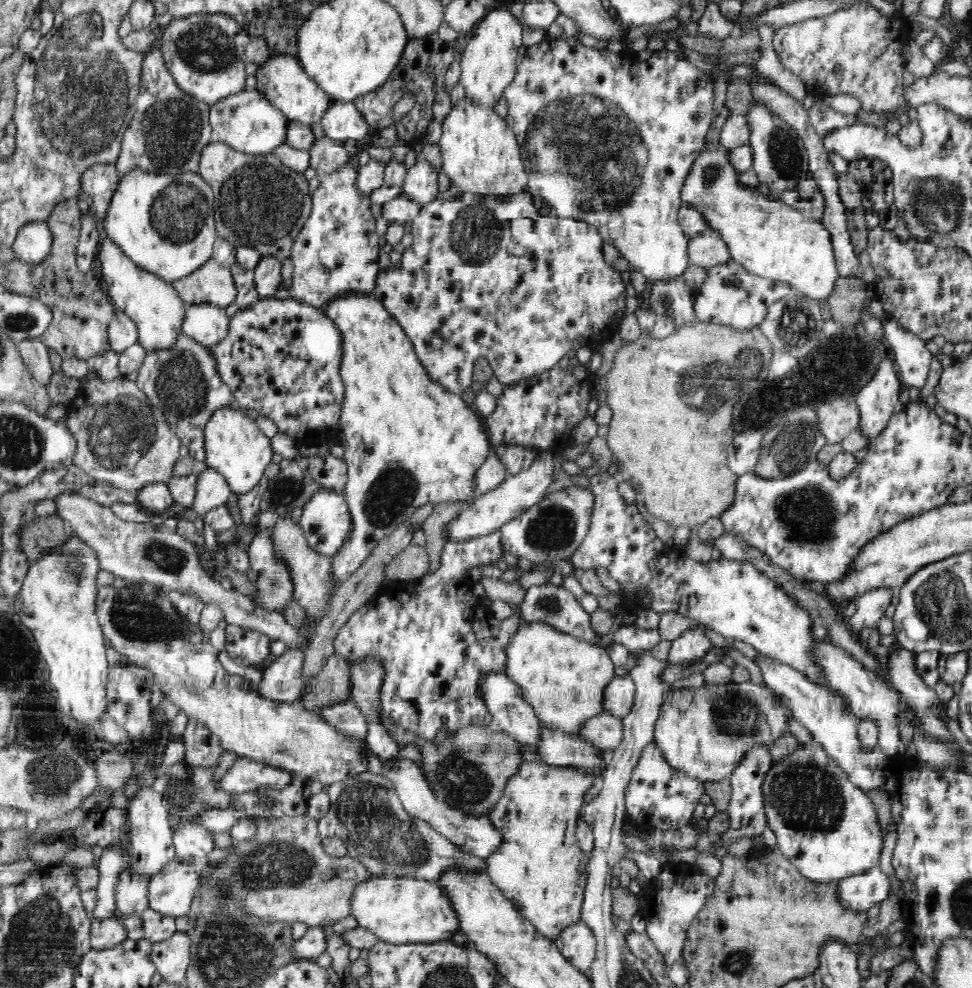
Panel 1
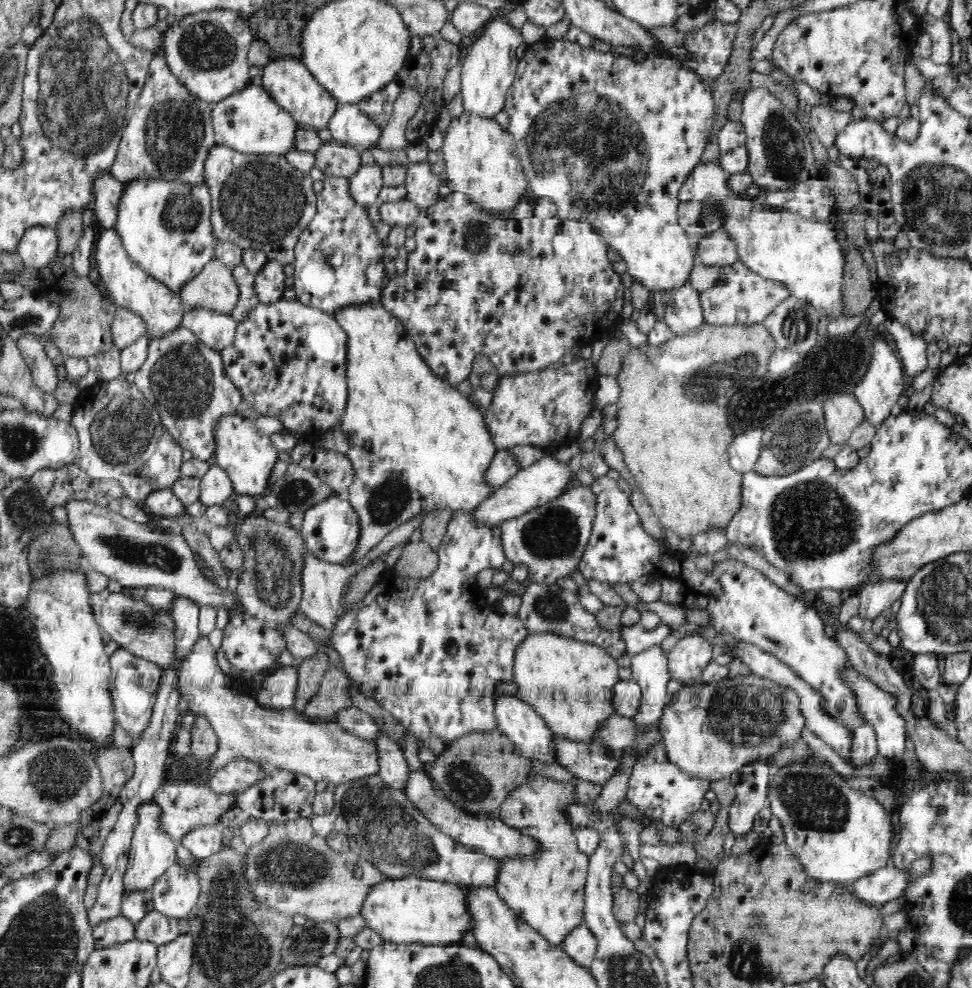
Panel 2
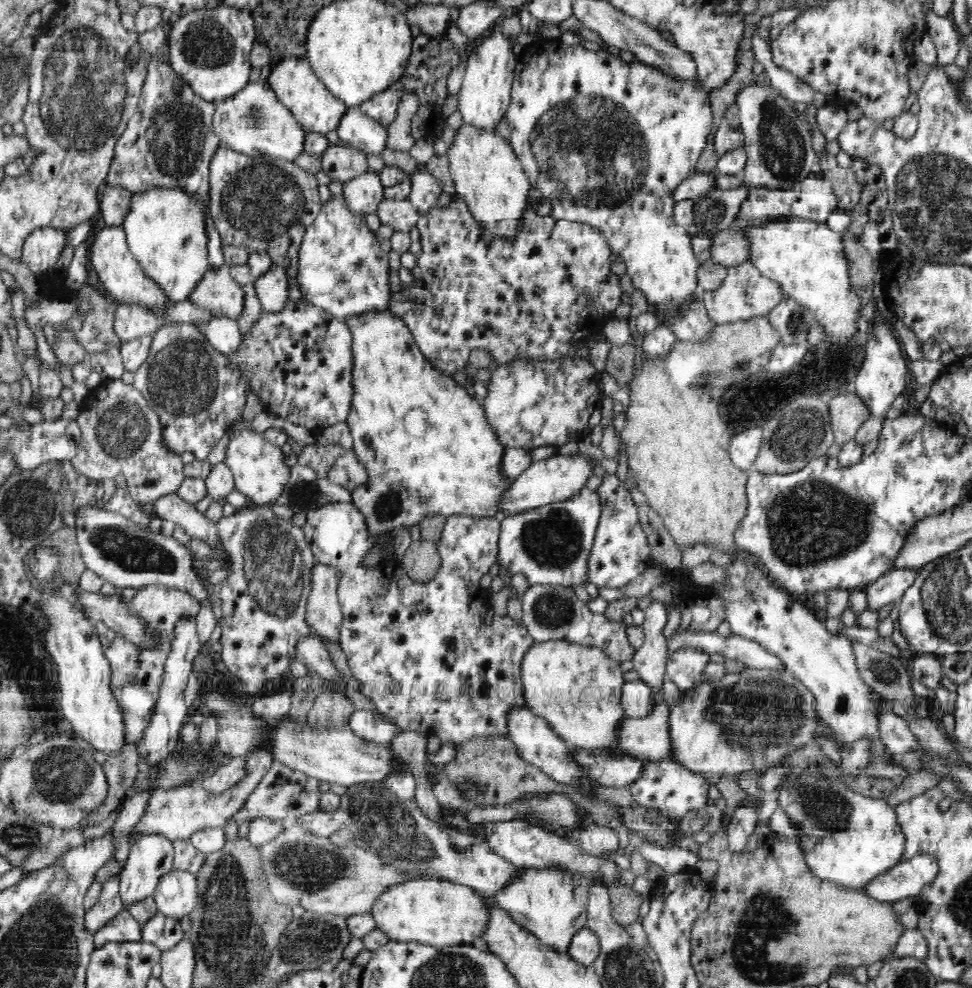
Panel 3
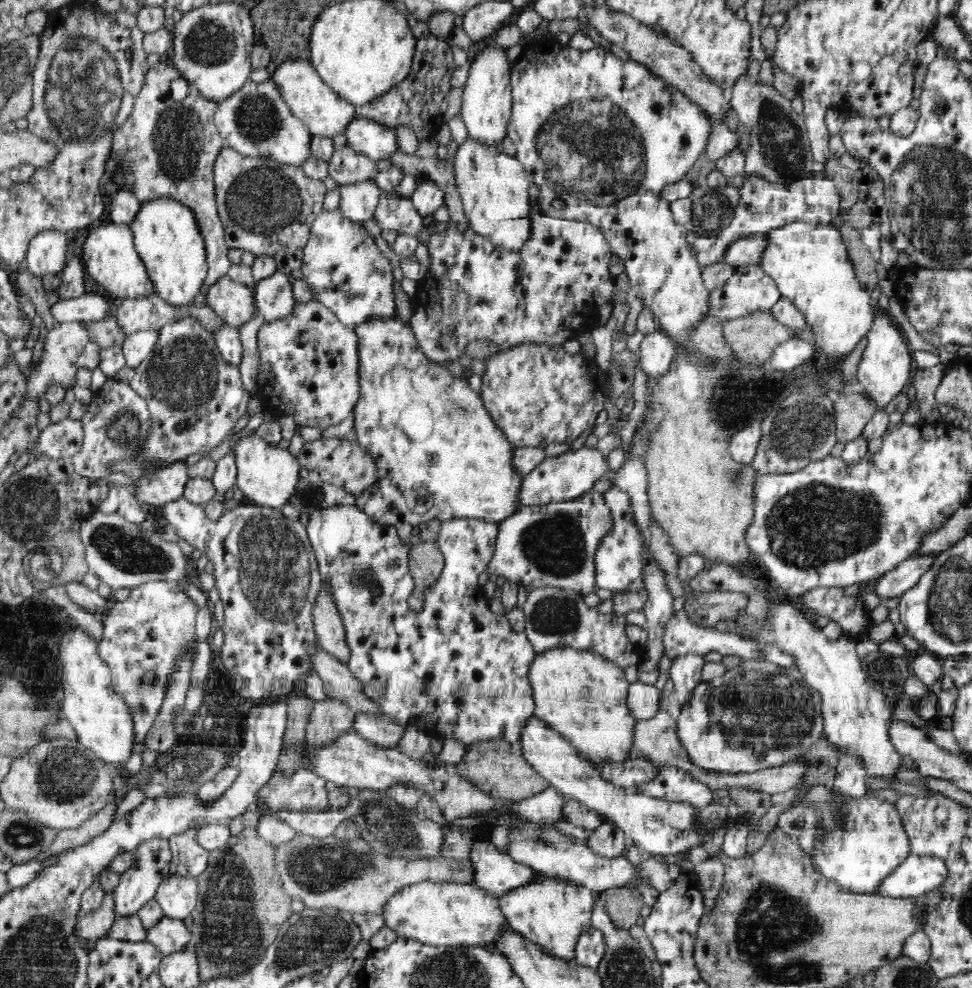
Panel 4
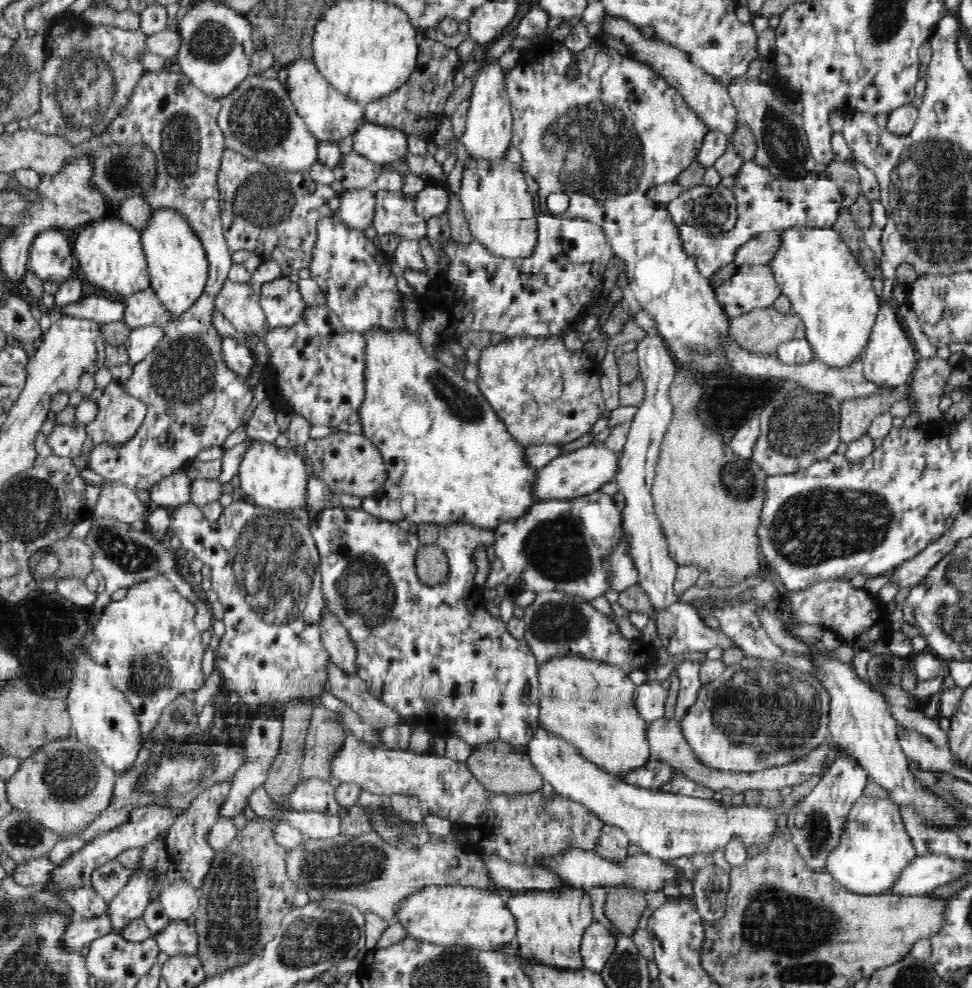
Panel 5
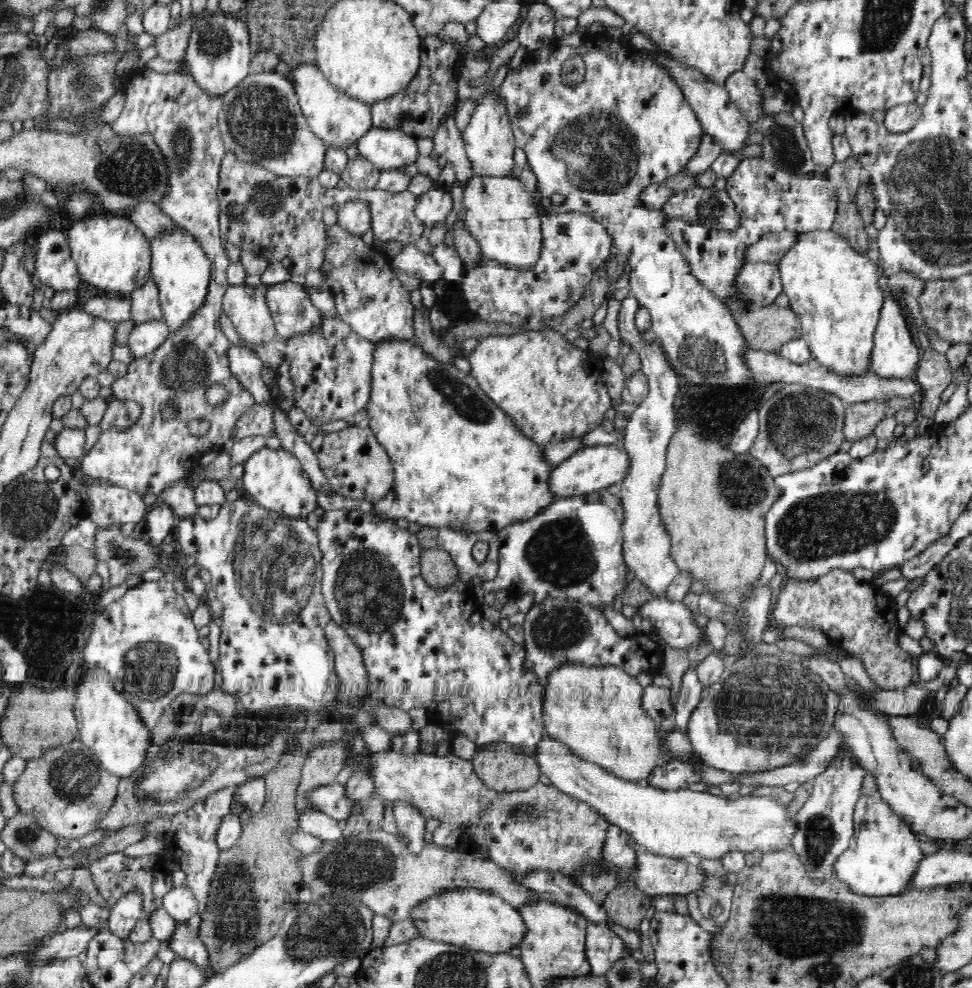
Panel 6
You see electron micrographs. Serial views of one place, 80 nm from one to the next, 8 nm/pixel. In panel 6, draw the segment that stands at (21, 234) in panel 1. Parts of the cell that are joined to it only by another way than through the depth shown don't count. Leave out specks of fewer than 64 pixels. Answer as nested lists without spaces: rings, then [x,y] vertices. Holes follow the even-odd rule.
[[[50,230],[36,237],[36,274],[42,284],[55,292],[77,292],[84,279],[72,259],[62,230]]]

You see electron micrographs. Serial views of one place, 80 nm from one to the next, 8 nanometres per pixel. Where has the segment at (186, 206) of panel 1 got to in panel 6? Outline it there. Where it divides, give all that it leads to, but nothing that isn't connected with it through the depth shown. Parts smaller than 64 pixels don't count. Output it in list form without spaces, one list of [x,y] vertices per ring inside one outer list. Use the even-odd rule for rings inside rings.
[[[182,227],[164,234],[158,240],[150,240],[152,245],[152,279],[158,283],[159,299],[163,320],[171,332],[180,332],[195,314],[204,306],[211,281],[211,263],[205,251]]]

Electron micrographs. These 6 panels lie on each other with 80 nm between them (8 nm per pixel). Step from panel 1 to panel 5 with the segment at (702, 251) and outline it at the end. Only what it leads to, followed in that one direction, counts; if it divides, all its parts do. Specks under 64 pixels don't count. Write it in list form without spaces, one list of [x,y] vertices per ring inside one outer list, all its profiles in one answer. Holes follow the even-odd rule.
[[[775,230],[762,232],[758,237],[748,240],[744,246],[738,248],[736,265],[769,265],[778,255],[778,250],[782,246],[782,231]]]

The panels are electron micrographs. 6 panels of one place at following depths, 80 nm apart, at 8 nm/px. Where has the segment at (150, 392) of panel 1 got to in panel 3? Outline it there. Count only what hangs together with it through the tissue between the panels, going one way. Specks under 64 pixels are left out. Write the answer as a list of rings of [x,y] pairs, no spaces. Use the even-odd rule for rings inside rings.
[[[187,322],[164,325],[153,334],[149,358],[134,372],[133,386],[144,395],[157,414],[161,444],[165,450],[178,457],[191,452],[193,458],[199,460],[208,459],[222,436],[240,422],[248,393],[240,369],[208,344],[204,331],[200,331],[194,323]]]

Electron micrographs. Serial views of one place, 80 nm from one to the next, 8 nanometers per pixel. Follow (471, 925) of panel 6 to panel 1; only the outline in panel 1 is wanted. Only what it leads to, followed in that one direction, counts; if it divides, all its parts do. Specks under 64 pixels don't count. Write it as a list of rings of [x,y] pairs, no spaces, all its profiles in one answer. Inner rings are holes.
[[[378,877],[358,884],[358,890],[352,898],[352,915],[356,918],[358,926],[368,929],[369,932],[380,937],[380,941],[388,944],[409,943],[442,943],[452,942],[454,934],[461,932],[460,917],[454,909],[450,895],[437,881],[418,880],[416,877]]]

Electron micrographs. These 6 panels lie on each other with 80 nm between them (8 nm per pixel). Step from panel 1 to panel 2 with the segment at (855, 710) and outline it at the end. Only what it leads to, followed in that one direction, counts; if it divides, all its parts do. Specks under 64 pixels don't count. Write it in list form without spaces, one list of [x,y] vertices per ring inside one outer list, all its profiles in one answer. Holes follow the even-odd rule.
[[[852,665],[846,672],[846,680],[858,695],[860,713],[874,728],[878,752],[891,759],[901,758],[908,740],[907,724],[896,712],[895,697],[862,678]]]

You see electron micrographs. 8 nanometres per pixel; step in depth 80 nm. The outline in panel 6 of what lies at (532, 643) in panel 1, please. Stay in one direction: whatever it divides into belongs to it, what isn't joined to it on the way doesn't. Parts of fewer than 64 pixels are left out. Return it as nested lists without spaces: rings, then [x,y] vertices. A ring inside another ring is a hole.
[[[564,664],[552,672],[543,699],[543,723],[550,739],[564,744],[580,760],[597,764],[604,772],[618,778],[646,782],[662,760],[659,724],[648,715],[642,704],[644,686],[638,684],[636,677],[630,676],[621,668],[606,666],[602,668],[581,667],[577,664]]]

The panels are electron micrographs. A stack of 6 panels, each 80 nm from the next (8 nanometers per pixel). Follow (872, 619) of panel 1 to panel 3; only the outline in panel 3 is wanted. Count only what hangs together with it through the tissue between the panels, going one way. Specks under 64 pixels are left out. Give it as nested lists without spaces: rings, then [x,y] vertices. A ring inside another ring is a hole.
[[[894,567],[878,580],[863,587],[867,595],[867,609],[878,610],[899,601],[916,580],[922,567]]]

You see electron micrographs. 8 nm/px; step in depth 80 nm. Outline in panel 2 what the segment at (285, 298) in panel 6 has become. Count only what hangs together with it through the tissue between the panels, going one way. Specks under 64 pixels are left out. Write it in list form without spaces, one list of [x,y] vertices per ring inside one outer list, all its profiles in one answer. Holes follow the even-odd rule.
[[[269,261],[255,276],[255,291],[262,304],[274,304],[282,300],[286,290],[284,267],[275,261]]]

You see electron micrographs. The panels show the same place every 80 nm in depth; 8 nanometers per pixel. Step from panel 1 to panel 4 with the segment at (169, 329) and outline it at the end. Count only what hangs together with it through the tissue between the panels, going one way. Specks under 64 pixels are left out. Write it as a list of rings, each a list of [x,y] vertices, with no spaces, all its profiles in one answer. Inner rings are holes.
[[[107,219],[100,226],[88,230],[82,242],[82,252],[78,251],[78,254],[82,257],[86,276],[92,278],[96,284],[100,284],[110,296],[131,299],[155,292],[146,265],[136,251],[134,231],[129,224]]]

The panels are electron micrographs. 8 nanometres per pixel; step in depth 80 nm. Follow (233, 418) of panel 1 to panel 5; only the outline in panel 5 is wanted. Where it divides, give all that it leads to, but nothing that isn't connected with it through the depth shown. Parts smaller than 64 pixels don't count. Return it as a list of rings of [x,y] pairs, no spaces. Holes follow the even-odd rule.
[[[253,441],[239,469],[240,488],[246,494],[247,501],[257,506],[288,513],[304,510],[309,507],[309,475],[306,473],[305,464],[304,458],[289,447]]]

